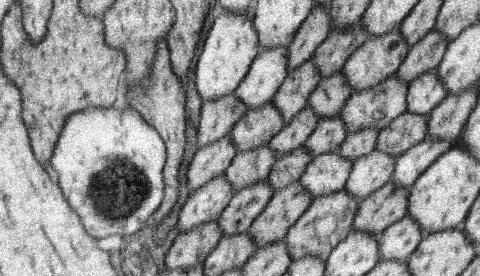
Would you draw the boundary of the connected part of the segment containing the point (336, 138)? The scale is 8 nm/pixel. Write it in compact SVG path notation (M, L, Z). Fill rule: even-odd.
M341 112L336 116L320 118L316 130L305 142L305 148L314 157L327 152L335 152L335 150L339 150L341 144L346 140L347 132L347 126L341 117Z

